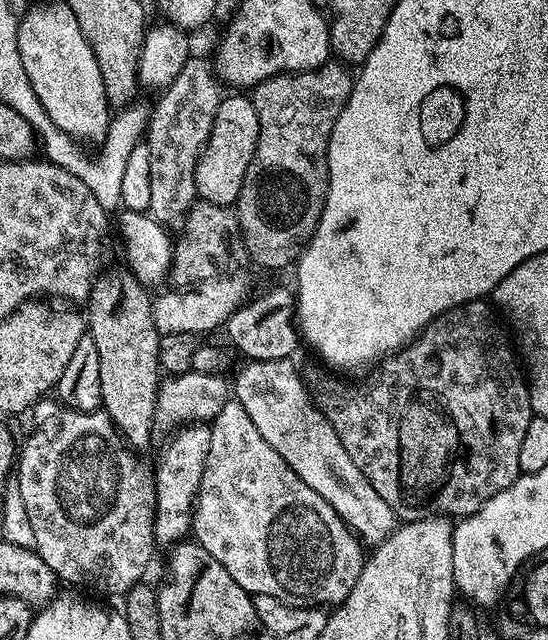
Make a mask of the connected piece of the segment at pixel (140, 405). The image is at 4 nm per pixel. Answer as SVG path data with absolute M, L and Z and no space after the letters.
M127 269L104 270L91 285L89 300L89 333L97 341L97 358L101 361L101 407L111 418L111 424L132 449L147 447L151 443L151 429L157 423L157 400L161 370L158 363L159 330L153 325L151 316L152 296L148 288L134 278Z

